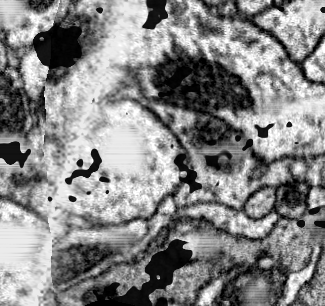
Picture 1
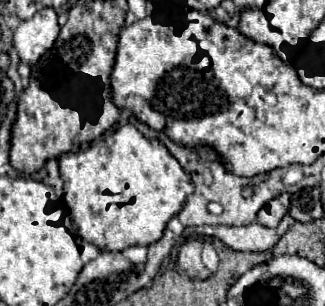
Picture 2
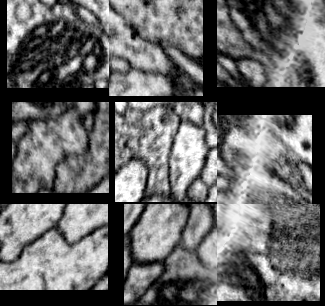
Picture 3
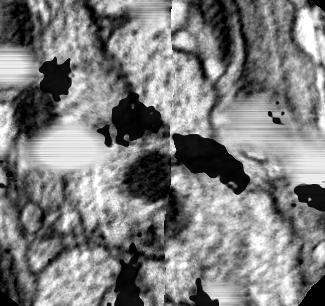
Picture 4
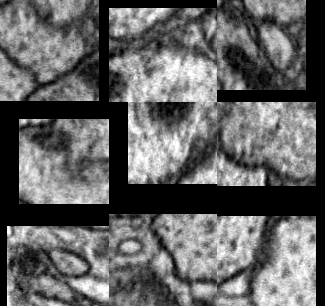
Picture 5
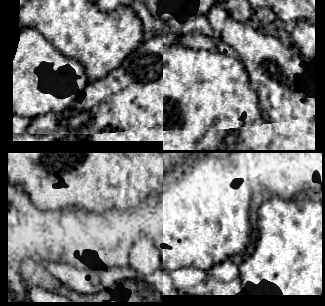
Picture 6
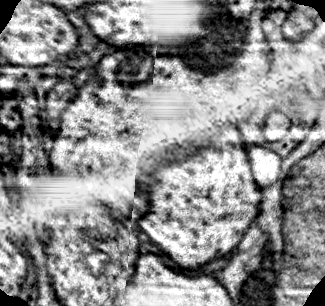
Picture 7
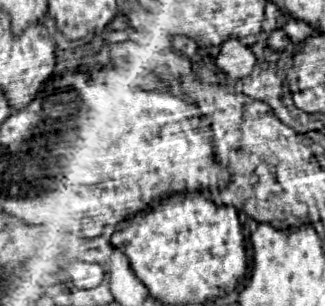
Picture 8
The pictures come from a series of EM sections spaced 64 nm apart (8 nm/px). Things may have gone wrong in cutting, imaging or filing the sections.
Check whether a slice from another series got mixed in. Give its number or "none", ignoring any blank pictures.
3

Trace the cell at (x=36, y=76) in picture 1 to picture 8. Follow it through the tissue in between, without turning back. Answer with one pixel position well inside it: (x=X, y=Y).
(x=235, y=59)

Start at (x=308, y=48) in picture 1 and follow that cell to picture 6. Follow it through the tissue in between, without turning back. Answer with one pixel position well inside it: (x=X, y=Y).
(x=100, y=42)

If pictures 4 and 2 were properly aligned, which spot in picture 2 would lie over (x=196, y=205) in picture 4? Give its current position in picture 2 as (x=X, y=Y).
(x=210, y=125)

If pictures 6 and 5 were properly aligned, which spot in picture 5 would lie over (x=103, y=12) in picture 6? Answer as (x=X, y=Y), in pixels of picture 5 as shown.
(x=56, y=23)

